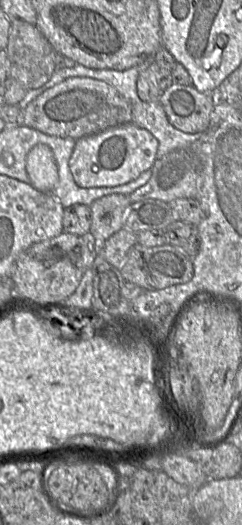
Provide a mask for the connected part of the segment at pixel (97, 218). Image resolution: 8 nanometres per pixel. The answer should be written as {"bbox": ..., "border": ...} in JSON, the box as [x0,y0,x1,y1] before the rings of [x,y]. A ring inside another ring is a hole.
{"bbox":[90,193,131,242],"border":[[[120,193],[102,196],[90,205],[90,232],[96,240],[104,242],[124,227],[131,205],[129,195]]]}

